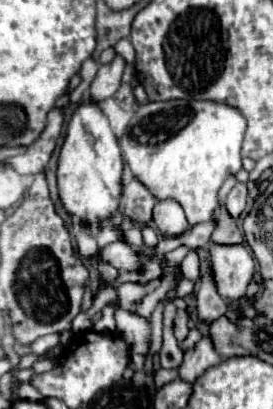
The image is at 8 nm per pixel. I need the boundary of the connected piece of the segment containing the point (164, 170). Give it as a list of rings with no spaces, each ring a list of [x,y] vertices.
[[[169,100],[169,102],[149,102],[139,106],[131,118],[123,138],[123,158],[133,176],[143,182],[157,200],[173,198],[185,210],[185,216],[191,226],[199,222],[209,222],[219,206],[217,192],[227,176],[241,170],[241,144],[247,130],[245,116],[223,102],[213,100]]]

